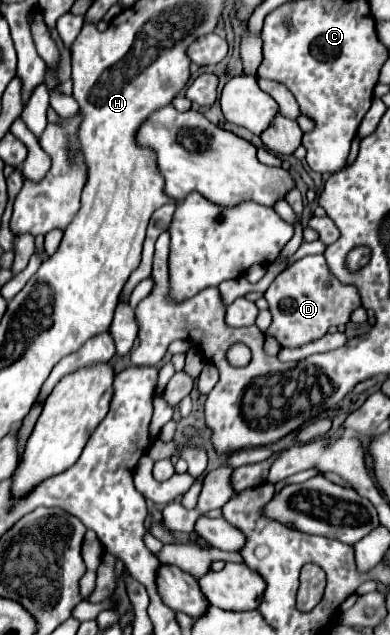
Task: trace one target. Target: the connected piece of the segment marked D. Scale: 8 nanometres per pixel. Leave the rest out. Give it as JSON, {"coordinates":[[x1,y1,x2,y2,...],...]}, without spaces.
{"coordinates":[[324,255,304,257,284,269,268,287,264,299,268,301,272,313,268,335,272,335,282,347,302,347,318,337,324,337,330,327,346,325,350,313,360,307,358,289,354,289,354,285,342,285,330,273]]}

